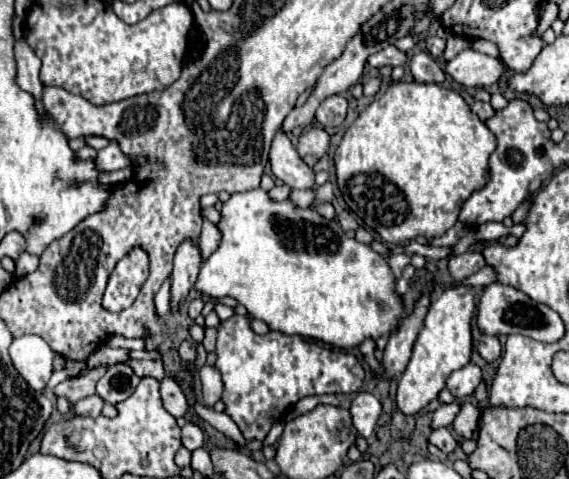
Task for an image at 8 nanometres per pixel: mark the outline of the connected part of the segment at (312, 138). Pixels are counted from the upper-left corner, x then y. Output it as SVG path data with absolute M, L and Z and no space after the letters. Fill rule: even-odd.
M309 128L299 136L297 152L305 164L313 166L329 150L329 134L323 128Z

